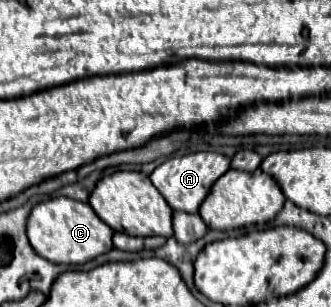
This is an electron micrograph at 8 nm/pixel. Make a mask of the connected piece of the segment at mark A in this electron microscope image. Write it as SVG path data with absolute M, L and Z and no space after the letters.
M196 151L190 155L182 155L182 157L170 157L166 159L162 165L158 165L152 175L150 181L154 183L154 187L164 195L164 199L168 201L168 205L174 211L186 211L186 213L198 213L204 197L208 195L212 183L224 175L230 169L230 159L214 153L214 151Z

